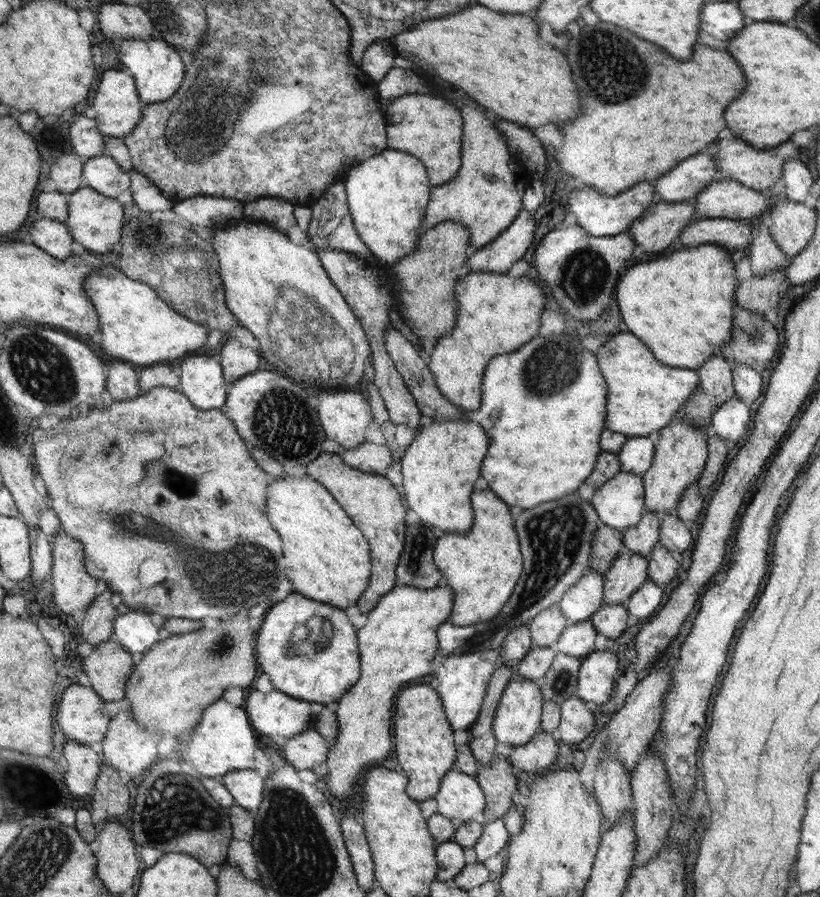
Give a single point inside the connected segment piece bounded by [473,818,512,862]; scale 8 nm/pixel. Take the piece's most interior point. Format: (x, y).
(495, 837)

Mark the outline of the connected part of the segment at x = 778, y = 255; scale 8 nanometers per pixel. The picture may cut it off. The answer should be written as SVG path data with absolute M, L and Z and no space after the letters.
M759 224L751 238L750 262L753 276L764 276L773 270L786 268L791 264L790 259L775 243L768 228Z

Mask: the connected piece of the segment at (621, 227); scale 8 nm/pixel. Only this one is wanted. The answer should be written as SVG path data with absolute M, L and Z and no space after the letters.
M639 182L616 196L608 196L585 186L583 189L574 189L568 196L569 212L576 217L578 227L592 236L611 237L629 231L632 223L655 202L655 188L648 182Z

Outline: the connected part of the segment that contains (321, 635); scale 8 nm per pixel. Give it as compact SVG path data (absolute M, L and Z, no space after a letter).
M294 593L272 606L258 623L258 664L276 690L327 705L339 701L361 678L356 628L340 608Z

